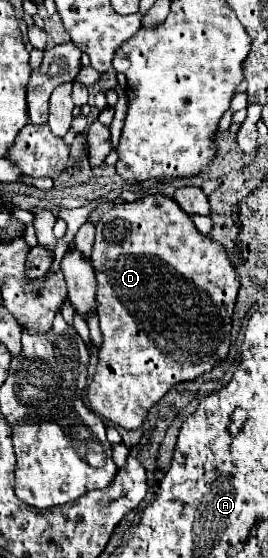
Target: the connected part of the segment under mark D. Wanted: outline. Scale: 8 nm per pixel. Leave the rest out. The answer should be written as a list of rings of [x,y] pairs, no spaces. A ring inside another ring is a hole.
[[[146,195],[138,201],[116,205],[96,223],[92,265],[98,277],[98,317],[104,335],[96,373],[88,385],[94,413],[122,429],[138,429],[148,411],[178,383],[194,381],[228,357],[230,329],[240,277],[226,249],[204,237],[166,195]]]

